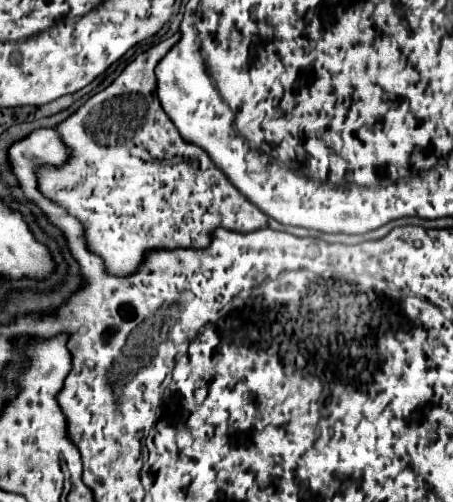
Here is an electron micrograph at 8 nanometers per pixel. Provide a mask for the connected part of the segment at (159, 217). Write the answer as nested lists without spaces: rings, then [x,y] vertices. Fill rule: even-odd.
[[[173,35],[139,53],[107,89],[87,99],[71,117],[61,121],[55,131],[69,149],[69,159],[63,165],[39,165],[35,171],[41,195],[81,219],[87,249],[101,257],[107,273],[129,277],[139,269],[145,253],[155,249],[207,249],[219,227],[241,233],[277,229],[295,237],[319,237],[341,245],[381,239],[391,231],[391,223],[367,235],[329,235],[285,227],[263,215],[253,203],[247,203],[207,159],[203,149],[179,139],[157,95],[153,95],[155,63],[177,39],[179,35]]]

